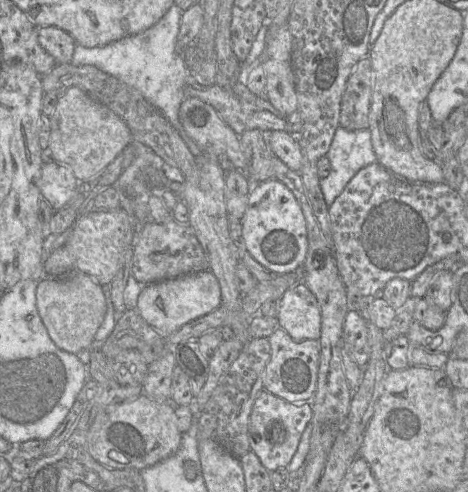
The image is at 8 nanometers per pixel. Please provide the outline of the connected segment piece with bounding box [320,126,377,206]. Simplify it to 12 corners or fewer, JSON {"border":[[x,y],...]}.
{"border":[[339,126],[320,179],[330,206],[358,171],[377,162],[370,130]]}

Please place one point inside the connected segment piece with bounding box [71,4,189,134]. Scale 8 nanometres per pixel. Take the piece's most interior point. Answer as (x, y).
(149, 61)

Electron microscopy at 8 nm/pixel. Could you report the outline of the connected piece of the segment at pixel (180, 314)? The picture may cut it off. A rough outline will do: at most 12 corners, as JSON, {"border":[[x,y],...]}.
{"border":[[205,270],[145,285],[136,309],[168,336],[220,305]]}

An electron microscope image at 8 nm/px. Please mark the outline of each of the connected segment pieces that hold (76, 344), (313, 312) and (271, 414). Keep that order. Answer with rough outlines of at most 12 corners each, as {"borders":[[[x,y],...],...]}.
{"borders":[[[78,271],[41,278],[36,306],[58,348],[83,354],[106,315]],[[299,282],[278,300],[278,326],[294,340],[318,340],[321,313]],[[261,390],[250,451],[269,472],[287,468],[312,418],[311,402]]]}

